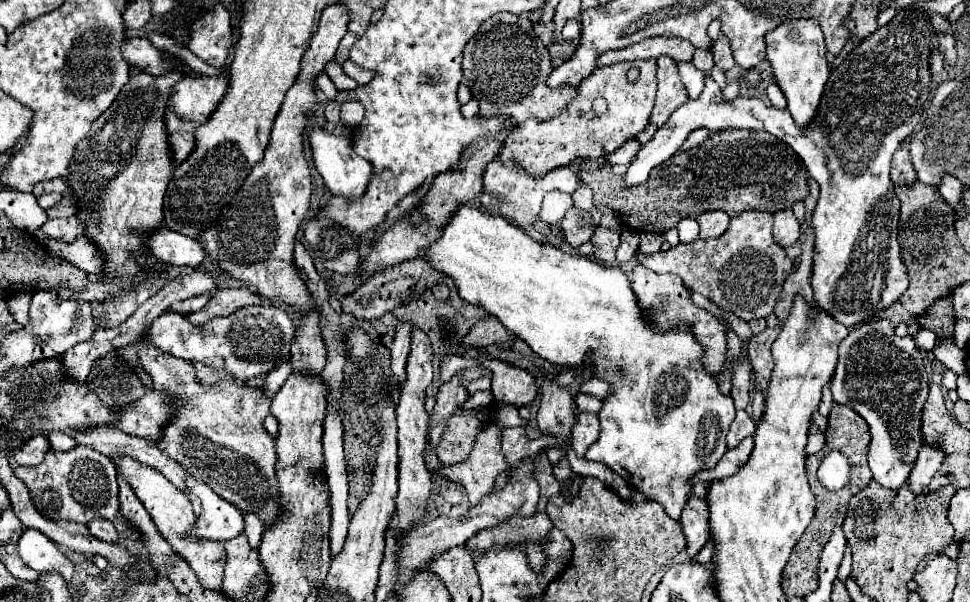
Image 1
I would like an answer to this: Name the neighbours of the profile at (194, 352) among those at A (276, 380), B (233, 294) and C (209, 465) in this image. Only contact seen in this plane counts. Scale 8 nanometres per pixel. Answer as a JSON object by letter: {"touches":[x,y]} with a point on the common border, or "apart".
{"A":{"touches":[277,365]},"B":{"touches":[219,316]},"C":{"touches":[164,352]}}

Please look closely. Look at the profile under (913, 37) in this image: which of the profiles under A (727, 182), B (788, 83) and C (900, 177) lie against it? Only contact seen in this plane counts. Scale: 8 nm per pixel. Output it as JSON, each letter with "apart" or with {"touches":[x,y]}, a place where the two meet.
{"A":{"touches":[772,135]},"B":{"touches":[817,107]},"C":{"touches":[890,166]}}

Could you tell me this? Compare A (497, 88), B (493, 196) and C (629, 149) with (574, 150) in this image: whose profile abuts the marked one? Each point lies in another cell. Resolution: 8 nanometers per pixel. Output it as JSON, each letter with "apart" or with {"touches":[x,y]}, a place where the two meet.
{"A":{"touches":[551,117]},"B":{"touches":[526,172]},"C":{"touches":[620,146]}}

